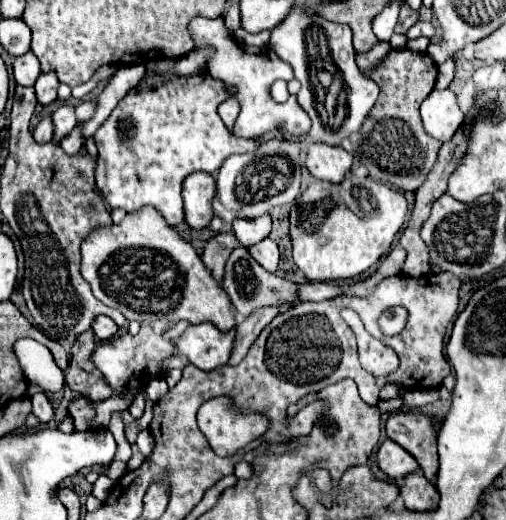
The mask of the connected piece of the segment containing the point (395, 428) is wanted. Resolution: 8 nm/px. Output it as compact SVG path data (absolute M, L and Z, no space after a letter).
M396 413L386 421L386 433L392 441L402 445L418 463L428 479L438 473L438 451L436 437L438 429L432 417L422 413Z

